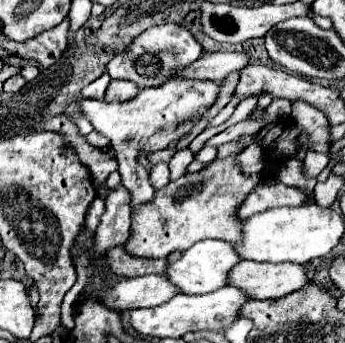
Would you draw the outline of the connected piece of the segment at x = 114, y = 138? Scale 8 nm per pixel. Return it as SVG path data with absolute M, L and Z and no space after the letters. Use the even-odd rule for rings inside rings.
M174 77L166 81L164 85L156 89L142 89L136 99L128 103L106 103L102 99L82 99L80 111L92 121L94 129L100 131L104 137L110 139L116 161L118 161L118 173L122 177L122 185L130 191L130 207L132 213L146 201L152 199L154 189L148 183L148 171L138 165L136 155L147 154L168 147L174 139L180 139L186 135L202 117L202 111L210 109L220 93L218 81L198 81L188 77ZM162 135L162 145L156 143L156 139Z

